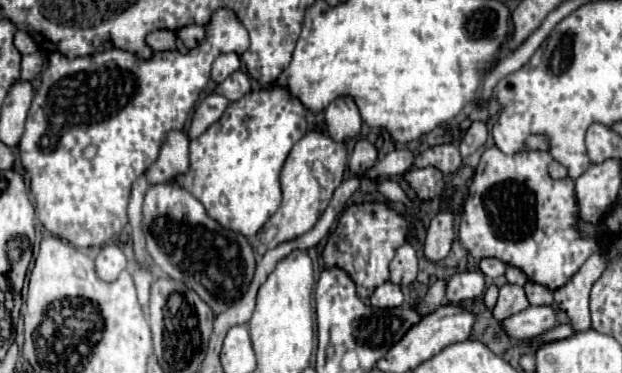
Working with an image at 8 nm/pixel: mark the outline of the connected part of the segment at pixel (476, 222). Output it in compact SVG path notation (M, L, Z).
M495 145L487 147L463 205L459 241L473 257L501 259L507 265L519 267L529 281L555 291L601 247L597 237L585 239L577 231L575 183L573 179L551 179L547 173L549 163L551 155L547 151L505 155Z

